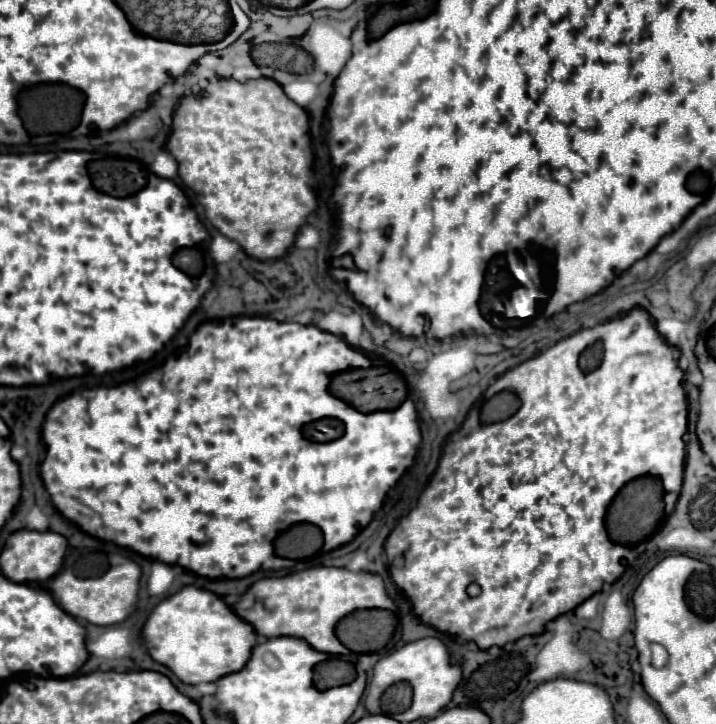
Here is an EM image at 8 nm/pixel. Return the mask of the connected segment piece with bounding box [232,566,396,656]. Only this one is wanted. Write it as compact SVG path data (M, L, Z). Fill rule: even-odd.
M330 566L308 568L282 578L262 578L254 582L232 606L234 614L248 622L260 636L300 638L306 640L314 650L336 656L346 656L350 650L338 642L334 636L334 626L342 616L360 608L396 610L380 576L368 572L348 572L344 568Z

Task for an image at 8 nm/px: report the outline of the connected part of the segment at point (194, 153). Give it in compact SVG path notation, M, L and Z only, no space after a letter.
M220 78L210 82L206 92L182 96L172 114L172 132L164 148L176 158L178 176L204 206L206 220L226 238L238 242L252 258L282 258L292 246L298 228L306 222L306 216L316 208L308 114L270 78L246 82Z

